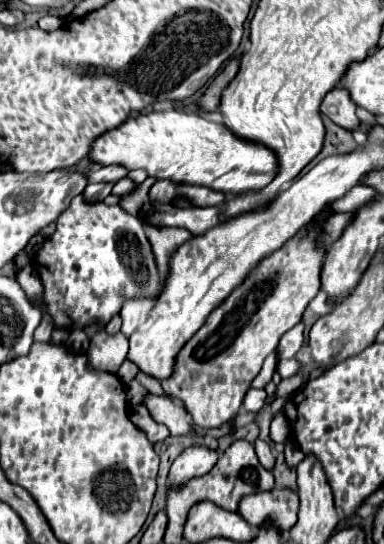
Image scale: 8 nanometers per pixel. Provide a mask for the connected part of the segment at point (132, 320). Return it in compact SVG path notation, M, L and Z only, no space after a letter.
M133 298L133 300L127 300L123 310L121 310L121 318L123 318L123 326L121 326L121 332L129 338L133 334L133 330L143 324L149 316L149 310L155 306L157 298L149 298L149 300L139 300L139 298Z

